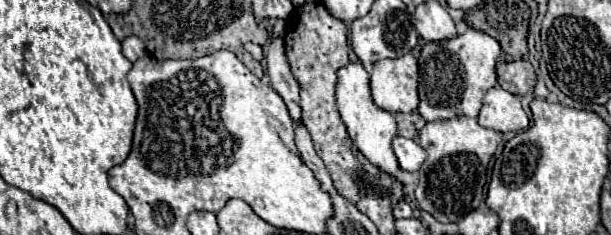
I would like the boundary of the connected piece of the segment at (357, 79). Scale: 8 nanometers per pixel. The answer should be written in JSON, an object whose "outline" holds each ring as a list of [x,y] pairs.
{"outline":[[[350,63],[338,71],[338,89],[336,89],[336,103],[342,115],[342,121],[350,133],[352,143],[358,147],[358,151],[378,169],[388,173],[390,177],[398,177],[400,165],[392,151],[392,139],[396,137],[396,119],[390,111],[380,109],[370,93],[368,73],[360,63]]]}

